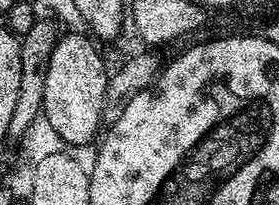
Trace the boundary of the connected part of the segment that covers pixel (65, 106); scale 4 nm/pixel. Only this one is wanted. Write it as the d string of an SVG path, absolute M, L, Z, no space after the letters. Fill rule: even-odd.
M69 32L58 37L47 64L47 84L43 84L44 121L49 121L50 128L73 146L85 146L93 137L98 137L97 129L103 126L105 93L110 76L100 52L93 47L94 41L85 40L85 36L81 32Z

